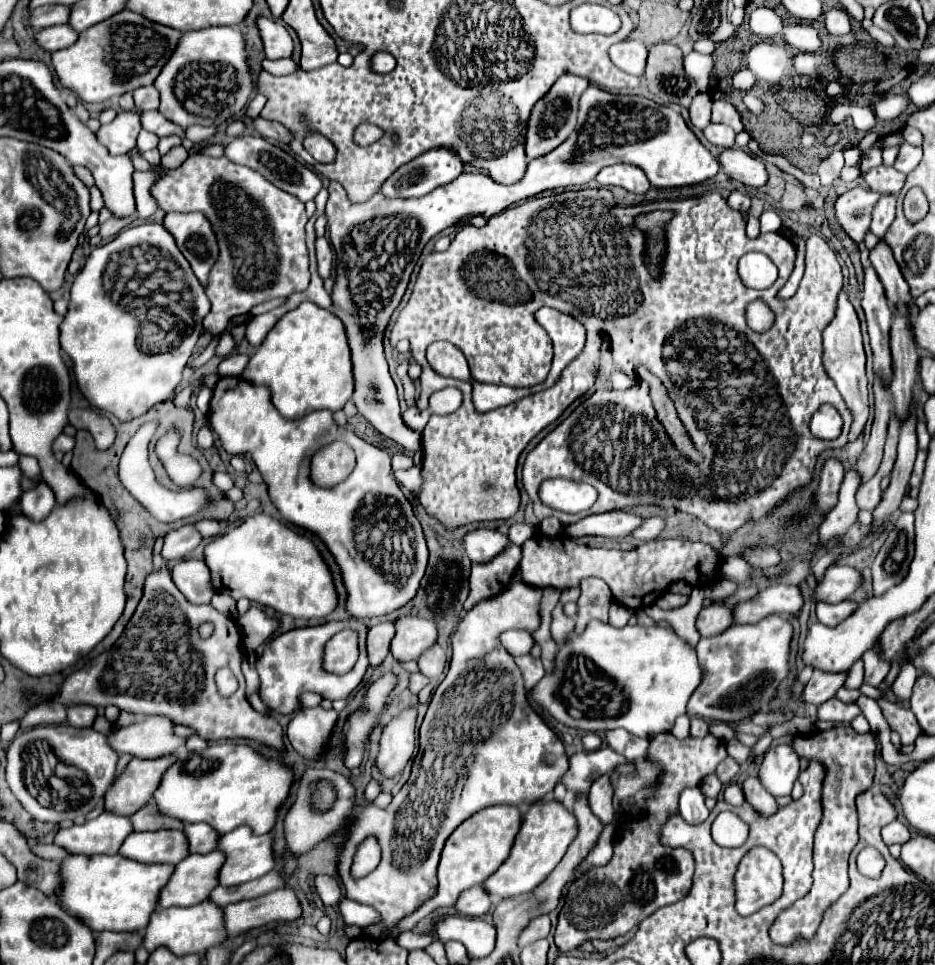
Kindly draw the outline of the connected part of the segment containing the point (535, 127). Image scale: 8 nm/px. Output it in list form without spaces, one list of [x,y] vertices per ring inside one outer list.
[[[564,74],[552,90],[534,106],[530,120],[528,120],[528,132],[526,132],[526,156],[528,160],[540,158],[548,152],[552,152],[556,146],[560,146],[570,132],[576,128],[576,114],[578,114],[578,100],[582,92],[588,88],[588,80],[574,76],[574,74]]]

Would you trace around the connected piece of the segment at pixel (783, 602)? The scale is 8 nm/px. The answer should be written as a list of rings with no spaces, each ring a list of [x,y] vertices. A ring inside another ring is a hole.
[[[772,584],[762,588],[752,600],[734,608],[734,622],[752,624],[770,614],[798,614],[804,606],[804,596],[796,584]]]

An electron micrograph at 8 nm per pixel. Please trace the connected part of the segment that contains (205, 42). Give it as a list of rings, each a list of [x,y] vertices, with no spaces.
[[[208,26],[198,32],[186,32],[154,86],[160,90],[158,112],[184,130],[192,124],[218,126],[234,122],[244,114],[254,90],[242,32],[236,26]]]

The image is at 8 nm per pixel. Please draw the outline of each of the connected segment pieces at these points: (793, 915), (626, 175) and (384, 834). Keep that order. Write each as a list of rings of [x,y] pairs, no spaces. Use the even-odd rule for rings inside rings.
[[[834,726],[824,732],[812,732],[806,736],[798,736],[794,740],[796,752],[806,760],[820,760],[828,766],[828,778],[824,780],[824,818],[816,830],[814,840],[814,884],[810,892],[796,900],[792,906],[782,910],[774,924],[770,926],[770,938],[776,944],[794,942],[798,936],[812,938],[816,932],[822,912],[836,900],[844,890],[848,890],[848,856],[858,842],[858,818],[854,798],[872,786],[874,778],[874,734],[858,734],[852,726]]]
[[[634,164],[608,166],[600,170],[600,174],[596,176],[596,182],[600,186],[620,186],[634,194],[646,194],[646,190],[650,188],[646,174]]]
[[[512,582],[508,590],[502,590],[502,594],[496,594],[494,598],[486,598],[484,602],[478,602],[458,624],[454,636],[452,636],[452,662],[448,668],[446,678],[442,684],[436,688],[430,708],[424,716],[424,722],[420,726],[420,752],[414,758],[412,774],[408,782],[402,786],[402,790],[394,796],[388,808],[378,808],[378,806],[356,806],[354,804],[354,786],[350,784],[348,778],[344,778],[338,772],[330,770],[306,770],[300,790],[298,790],[298,800],[290,806],[286,818],[284,818],[284,828],[286,828],[286,840],[292,852],[296,854],[306,854],[314,844],[320,840],[328,838],[336,830],[340,830],[350,814],[354,814],[354,822],[350,828],[350,836],[340,852],[340,878],[346,888],[346,898],[368,904],[376,908],[382,914],[382,922],[366,928],[368,936],[380,938],[384,930],[390,930],[396,926],[398,920],[404,916],[412,914],[422,902],[430,900],[436,894],[438,880],[436,880],[436,866],[440,860],[440,852],[444,848],[446,838],[472,814],[476,814],[482,808],[496,806],[496,804],[512,804],[512,806],[530,806],[536,800],[542,800],[548,792],[554,790],[558,780],[564,776],[568,770],[568,756],[564,752],[562,740],[544,724],[544,720],[534,712],[534,708],[528,702],[528,694],[524,688],[524,680],[520,674],[520,668],[514,662],[514,656],[500,644],[500,634],[510,628],[534,632],[540,626],[540,600],[542,600],[542,590],[528,586],[524,582]],[[320,778],[328,780],[336,792],[338,798],[332,804],[330,810],[318,812],[312,808],[312,804],[304,798],[304,784],[316,784]],[[374,836],[380,844],[382,850],[382,860],[364,878],[354,878],[350,874],[354,854],[356,854],[356,844],[360,844],[364,838]]]

